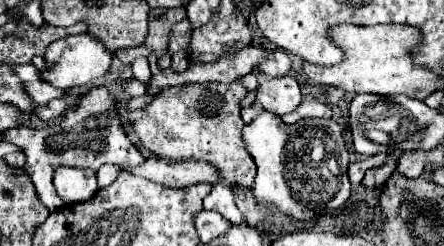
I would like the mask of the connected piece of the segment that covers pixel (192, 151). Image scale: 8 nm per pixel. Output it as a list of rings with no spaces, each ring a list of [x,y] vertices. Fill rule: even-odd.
[[[239,79],[233,83],[187,83],[179,87],[167,87],[155,95],[147,105],[147,115],[133,121],[133,131],[141,137],[141,145],[159,159],[167,161],[211,161],[221,167],[227,183],[239,183],[243,187],[253,185],[255,163],[245,151],[241,139],[243,119],[239,115],[239,101],[247,95],[247,89]]]

